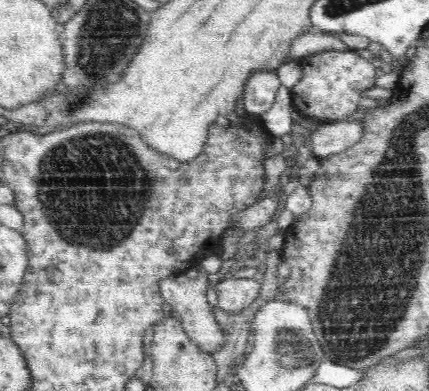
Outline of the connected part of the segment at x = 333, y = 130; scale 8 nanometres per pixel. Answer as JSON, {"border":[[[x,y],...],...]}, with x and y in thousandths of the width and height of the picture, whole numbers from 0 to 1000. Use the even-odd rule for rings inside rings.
{"border":[[[690,284],[681,289],[681,307],[711,325],[711,330],[720,330],[730,402],[744,409],[828,371],[839,361],[848,338],[844,307],[821,309],[807,302],[788,312],[744,315],[741,327],[730,327],[725,320],[739,309]]]}

